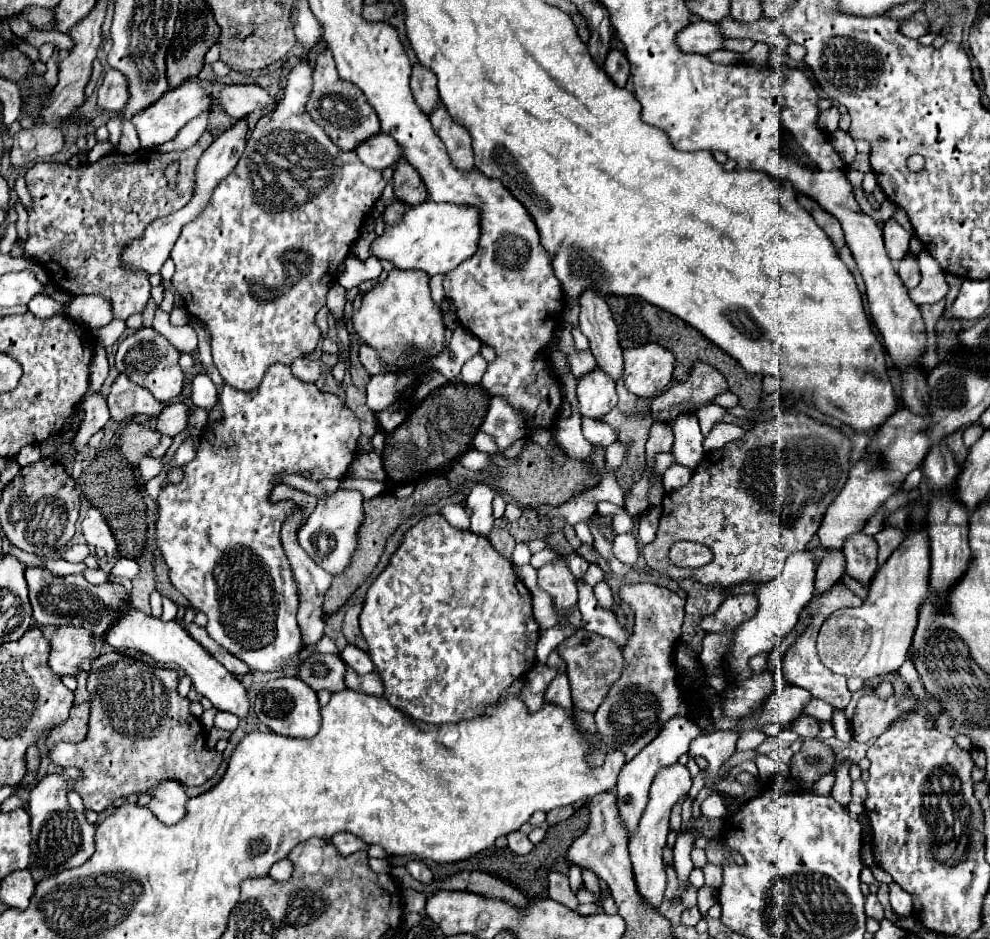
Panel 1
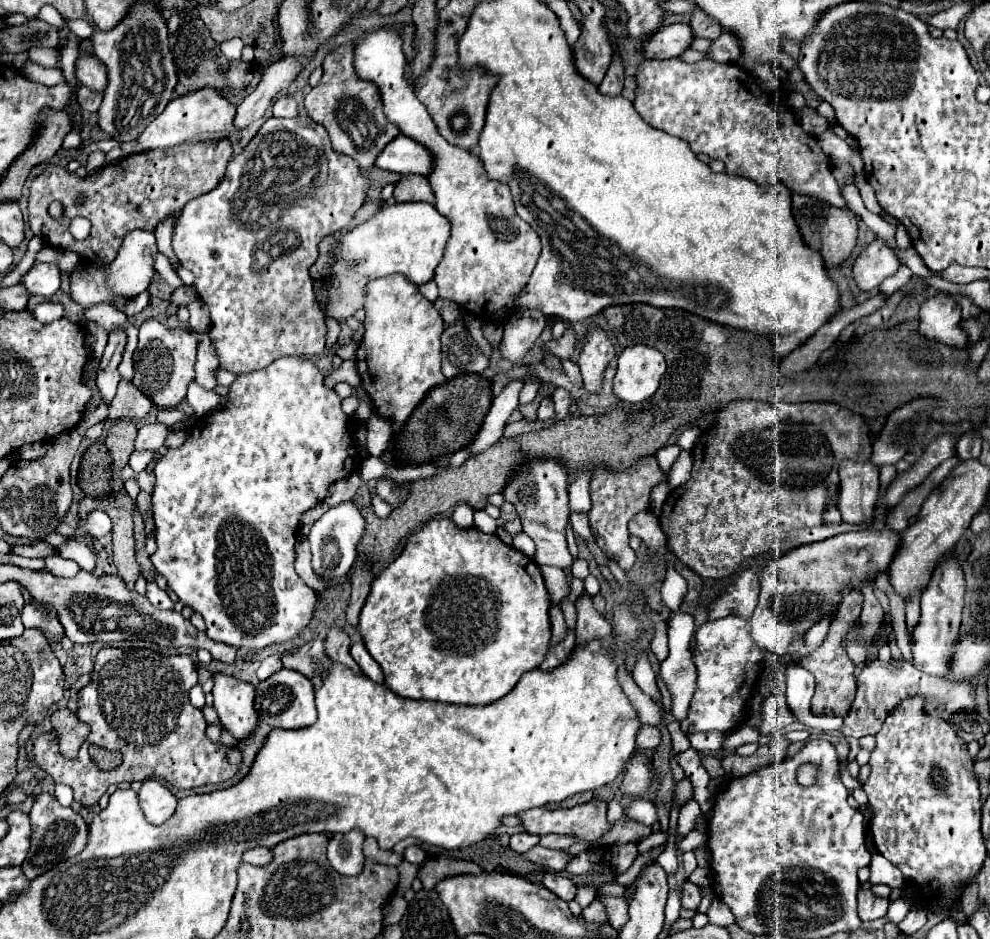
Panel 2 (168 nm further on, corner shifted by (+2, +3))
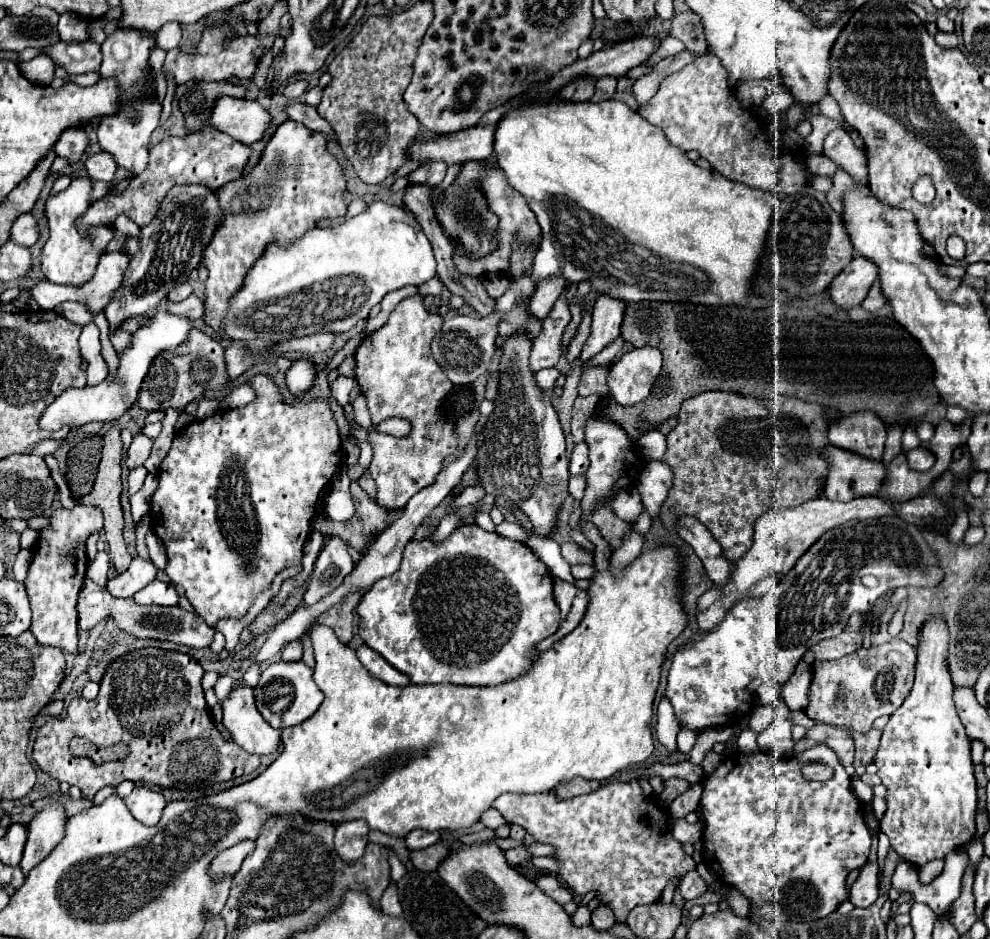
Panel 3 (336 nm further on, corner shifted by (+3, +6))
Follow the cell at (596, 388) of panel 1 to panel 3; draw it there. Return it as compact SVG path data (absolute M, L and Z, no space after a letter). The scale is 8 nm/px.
M602 293L594 305L592 313L592 333L586 339L580 359L588 361L596 353L600 353L610 341L614 341L620 333L620 325L624 321L624 311L626 311L626 301L616 299L612 295Z

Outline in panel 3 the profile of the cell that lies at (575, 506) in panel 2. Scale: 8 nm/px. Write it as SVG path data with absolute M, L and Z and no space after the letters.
M586 441L576 443L570 453L570 475L582 475L588 469L588 445Z

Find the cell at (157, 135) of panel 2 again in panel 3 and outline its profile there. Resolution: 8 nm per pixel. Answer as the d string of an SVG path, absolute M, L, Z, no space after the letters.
M220 97L212 111L212 125L246 145L260 141L270 123L270 113L258 101Z

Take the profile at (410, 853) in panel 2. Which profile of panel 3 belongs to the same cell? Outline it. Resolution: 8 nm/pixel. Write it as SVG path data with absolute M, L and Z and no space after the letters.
M416 829L416 831L406 835L408 849L424 849L424 847L434 845L436 841L440 841L440 831L422 831L422 829Z

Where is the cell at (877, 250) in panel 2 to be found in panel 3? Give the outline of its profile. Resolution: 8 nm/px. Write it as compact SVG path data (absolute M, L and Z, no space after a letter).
M856 255L854 261L844 269L830 285L828 293L836 307L842 311L850 311L852 307L858 307L866 295L872 283L876 281L876 265L872 261L864 261L864 257Z

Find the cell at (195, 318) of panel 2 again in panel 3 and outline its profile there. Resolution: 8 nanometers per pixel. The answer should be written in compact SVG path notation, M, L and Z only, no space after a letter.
M192 295L188 297L186 301L180 301L180 303L172 303L172 301L166 301L166 307L170 313L188 313L192 317L202 317L202 301Z

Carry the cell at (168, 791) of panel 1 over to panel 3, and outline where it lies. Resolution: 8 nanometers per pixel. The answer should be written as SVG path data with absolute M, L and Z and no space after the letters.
M136 785L134 791L124 797L124 803L130 809L132 817L142 825L156 825L162 817L162 809L166 807L164 797L144 785Z

